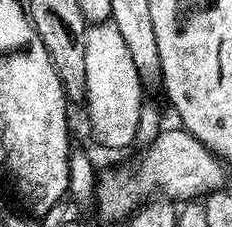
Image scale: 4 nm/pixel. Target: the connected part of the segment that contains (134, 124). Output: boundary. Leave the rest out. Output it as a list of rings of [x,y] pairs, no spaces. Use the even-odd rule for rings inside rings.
[[[112,21],[108,23],[94,23],[85,32],[87,41],[87,93],[85,103],[89,107],[89,123],[93,126],[93,135],[105,147],[133,147],[136,144],[136,130],[139,124],[140,109],[143,102],[143,84],[139,73],[135,73],[135,61],[131,59],[131,52],[126,42],[115,29]]]

